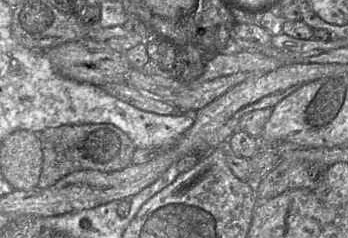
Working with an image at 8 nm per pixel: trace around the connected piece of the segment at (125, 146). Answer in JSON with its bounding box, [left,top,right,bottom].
[37,124,136,189]

